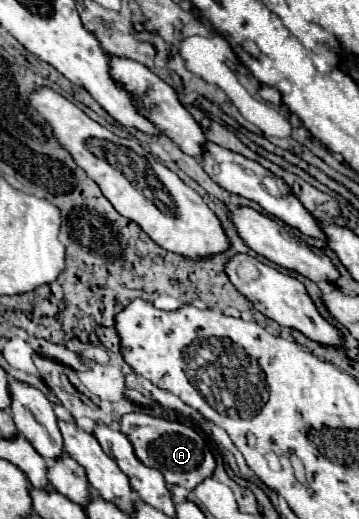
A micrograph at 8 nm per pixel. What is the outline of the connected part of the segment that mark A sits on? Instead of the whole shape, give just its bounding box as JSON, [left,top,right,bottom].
[121,412,217,490]

